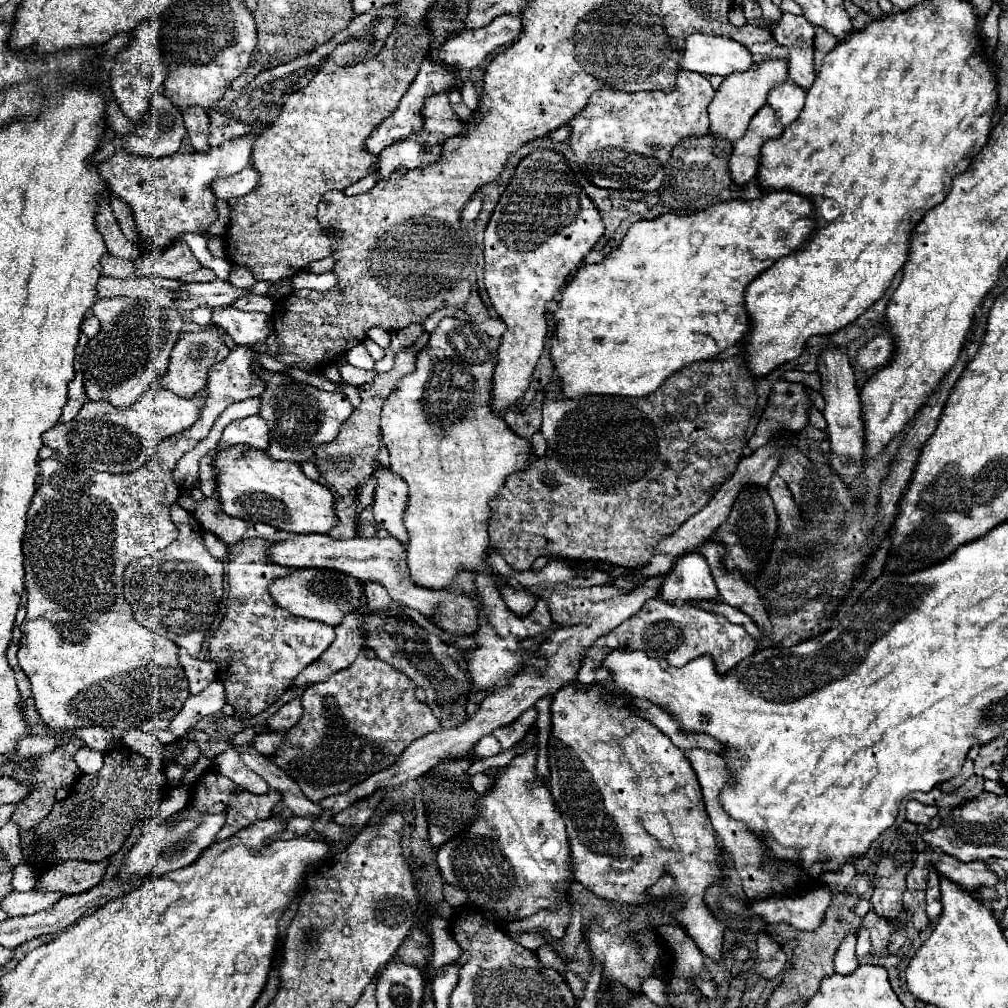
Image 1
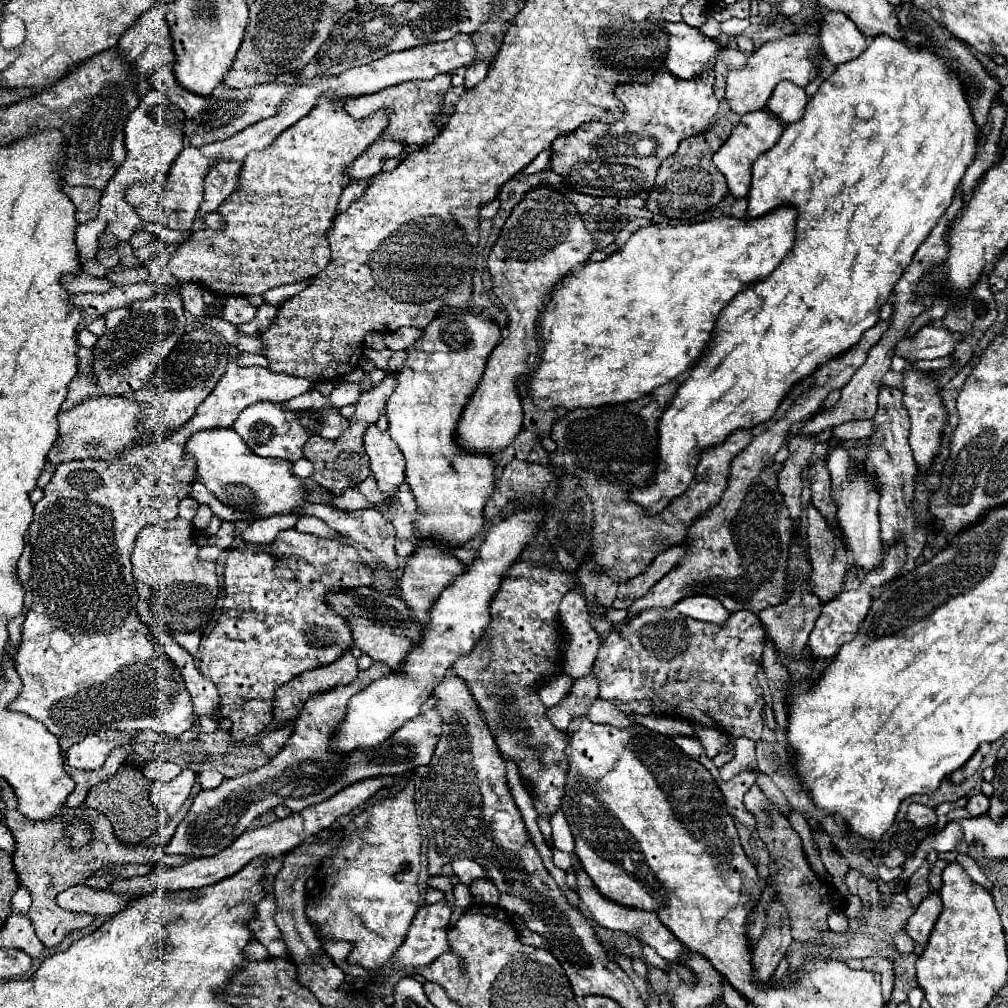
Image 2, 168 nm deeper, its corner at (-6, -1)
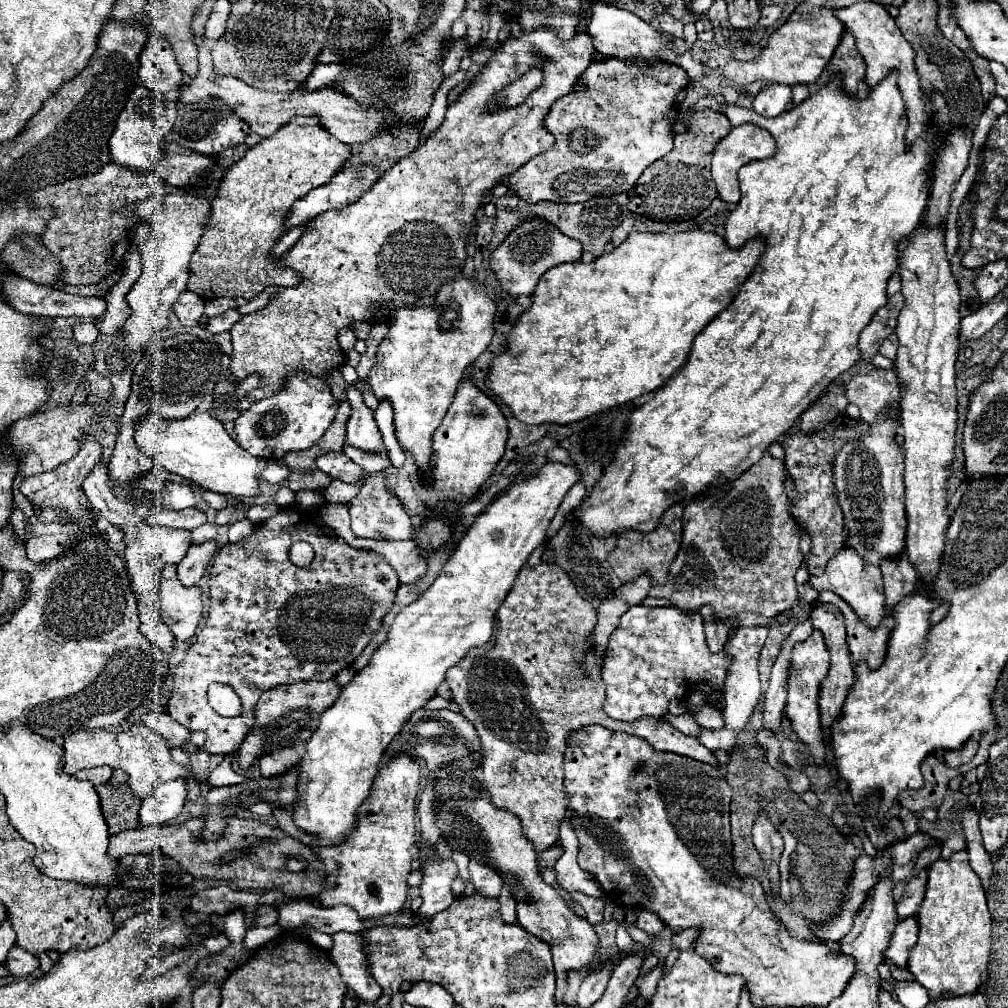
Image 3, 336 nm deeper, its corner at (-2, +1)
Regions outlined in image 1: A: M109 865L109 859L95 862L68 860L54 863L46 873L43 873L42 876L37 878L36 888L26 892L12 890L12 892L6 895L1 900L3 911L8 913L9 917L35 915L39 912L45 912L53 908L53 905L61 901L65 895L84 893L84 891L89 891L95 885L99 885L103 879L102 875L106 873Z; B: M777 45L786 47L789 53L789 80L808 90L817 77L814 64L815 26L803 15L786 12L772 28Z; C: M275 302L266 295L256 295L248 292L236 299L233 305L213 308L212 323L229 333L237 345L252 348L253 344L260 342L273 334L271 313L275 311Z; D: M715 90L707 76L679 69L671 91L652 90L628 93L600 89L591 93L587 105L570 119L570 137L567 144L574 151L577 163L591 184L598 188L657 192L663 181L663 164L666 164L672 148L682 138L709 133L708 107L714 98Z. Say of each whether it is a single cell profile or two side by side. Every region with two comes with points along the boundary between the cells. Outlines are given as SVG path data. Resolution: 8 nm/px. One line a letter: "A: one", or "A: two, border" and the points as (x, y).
A: two, border (36, 888), (59, 891), (65, 894)
B: one
C: two, border (232, 305), (241, 311), (261, 311), (270, 315)
D: one

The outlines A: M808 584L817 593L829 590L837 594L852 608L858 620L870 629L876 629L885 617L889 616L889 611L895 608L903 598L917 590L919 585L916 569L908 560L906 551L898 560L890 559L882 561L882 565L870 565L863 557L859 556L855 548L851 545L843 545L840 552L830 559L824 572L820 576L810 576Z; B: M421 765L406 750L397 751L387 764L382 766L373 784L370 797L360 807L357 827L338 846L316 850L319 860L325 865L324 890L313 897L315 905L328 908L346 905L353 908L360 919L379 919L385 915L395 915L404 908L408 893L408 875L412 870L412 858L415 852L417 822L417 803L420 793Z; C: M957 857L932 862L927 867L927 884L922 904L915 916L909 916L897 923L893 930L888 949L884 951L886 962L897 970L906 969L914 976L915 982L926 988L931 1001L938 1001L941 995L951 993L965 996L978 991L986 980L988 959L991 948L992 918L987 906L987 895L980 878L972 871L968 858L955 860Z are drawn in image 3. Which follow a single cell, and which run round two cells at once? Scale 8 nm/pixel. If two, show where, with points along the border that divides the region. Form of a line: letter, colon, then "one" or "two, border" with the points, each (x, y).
A: two, border (879, 567), (884, 604), (889, 610)
B: one
C: two, border (915, 916), (917, 940), (908, 954), (907, 966)

